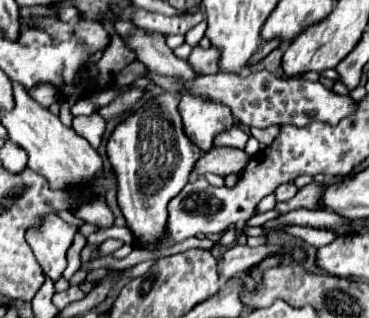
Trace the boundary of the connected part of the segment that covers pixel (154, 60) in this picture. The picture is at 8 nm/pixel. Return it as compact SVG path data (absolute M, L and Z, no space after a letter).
M139 29L131 37L125 37L125 43L137 53L137 59L157 75L167 75L183 83L189 83L197 75L191 63L173 55L173 51L165 45L165 37L149 37L143 29Z

